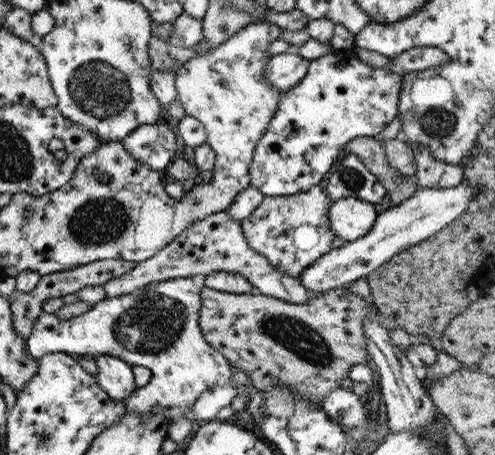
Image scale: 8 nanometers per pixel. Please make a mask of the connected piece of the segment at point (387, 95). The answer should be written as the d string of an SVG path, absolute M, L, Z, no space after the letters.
M428 46L428 47L411 47L411 49L404 50L399 53L399 55L395 55L395 57L391 57L389 59L389 65L387 67L372 67L371 65L364 64L361 60L357 60L355 58L355 54L351 52L345 52L344 50L338 50L337 52L329 52L327 54L323 54L322 57L313 59L309 61L307 72L303 75L303 78L300 78L300 82L296 82L295 86L292 86L284 92L284 95L279 97L279 101L277 101L277 109L275 109L275 113L271 115L271 119L269 119L269 123L267 123L267 129L258 139L258 142L255 143L255 147L253 150L252 160L248 169L248 178L250 179L250 187L255 188L263 197L269 196L291 196L291 194L297 194L299 192L304 192L310 190L312 187L318 186L321 178L325 176L325 173L328 172L329 168L331 168L331 164L333 164L337 154L343 150L345 144L347 142L353 141L354 139L360 137L373 137L375 134L379 134L391 120L397 114L397 106L399 102L400 88L401 88L401 78L403 74L407 74L409 72L415 72L420 70L425 70L429 67L437 67L445 61L448 60L447 54L442 50L437 49L436 47Z

